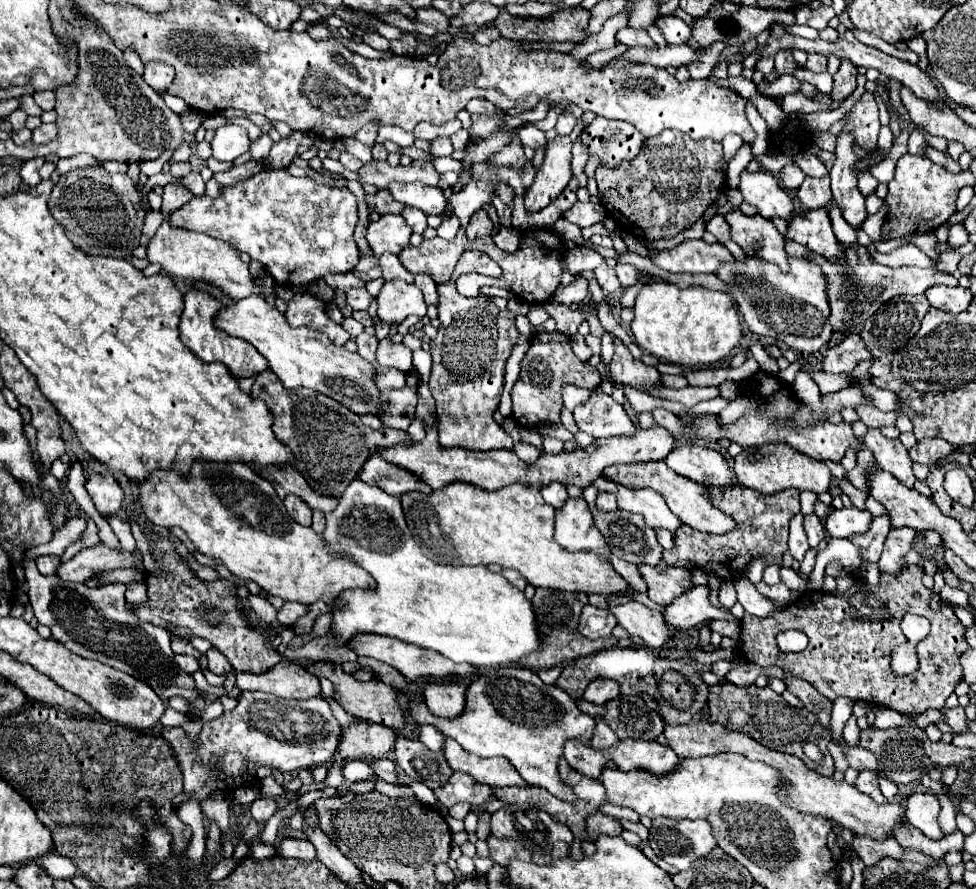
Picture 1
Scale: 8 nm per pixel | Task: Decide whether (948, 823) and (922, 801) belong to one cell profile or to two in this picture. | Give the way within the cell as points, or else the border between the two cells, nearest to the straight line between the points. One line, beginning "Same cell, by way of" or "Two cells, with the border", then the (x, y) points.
Two cells, with the border (934, 791), (936, 792), (938, 800), (940, 801), (941, 810), (939, 813), (939, 823), (940, 828), (943, 829), (945, 835)

